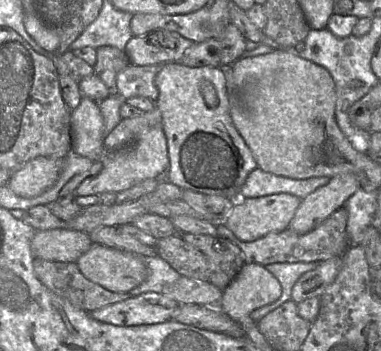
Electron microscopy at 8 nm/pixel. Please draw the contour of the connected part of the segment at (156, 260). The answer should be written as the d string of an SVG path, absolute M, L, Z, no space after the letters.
M158 255L143 257L143 260L147 267L147 276L140 285L128 292L130 296L152 291L161 293L164 285L175 282L182 276Z

